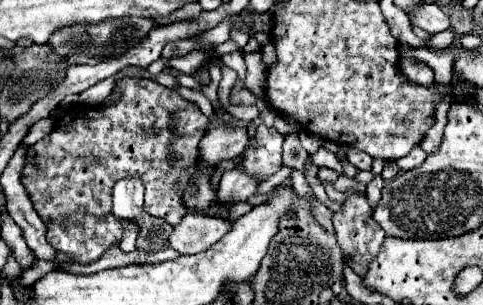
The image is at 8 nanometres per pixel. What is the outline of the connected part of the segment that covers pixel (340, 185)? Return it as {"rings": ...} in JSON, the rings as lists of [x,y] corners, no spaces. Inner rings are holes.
{"rings":[[[340,174],[333,186],[340,192],[345,192],[349,189],[358,190],[362,193],[365,193],[366,191],[366,185],[356,182],[354,179],[349,179],[345,174]]]}

